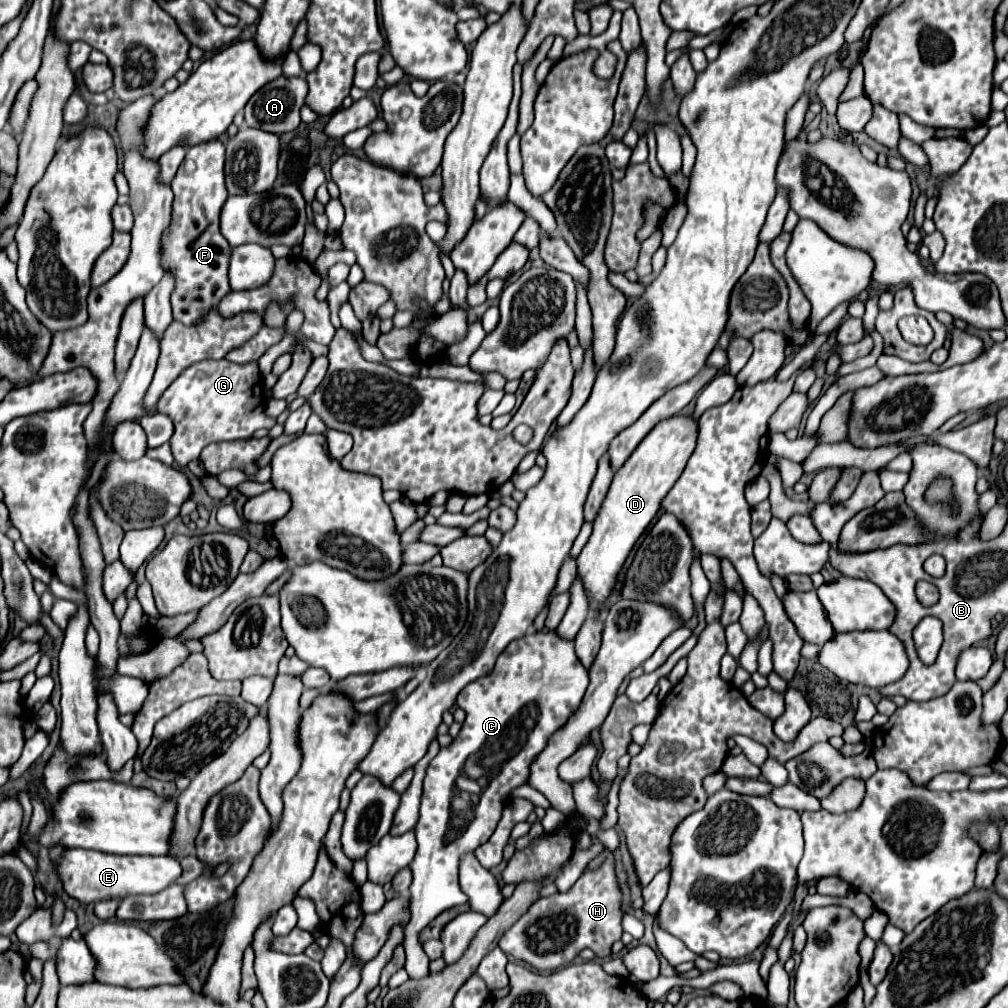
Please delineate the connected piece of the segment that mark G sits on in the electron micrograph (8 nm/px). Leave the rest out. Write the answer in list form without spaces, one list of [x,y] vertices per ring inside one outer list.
[[[203,360],[185,368],[175,382],[161,394],[157,402],[157,410],[167,414],[175,424],[175,434],[171,436],[171,452],[179,466],[187,466],[191,460],[197,460],[201,450],[211,442],[233,442],[233,440],[249,440],[255,430],[275,426],[275,418],[265,414],[265,404],[255,406],[255,386],[261,386],[261,374],[257,362],[233,364],[225,360]]]

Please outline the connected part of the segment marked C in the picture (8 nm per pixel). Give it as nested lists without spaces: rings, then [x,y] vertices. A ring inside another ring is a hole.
[[[547,630],[547,632],[525,634],[513,640],[503,650],[503,654],[499,654],[491,674],[477,678],[475,682],[471,682],[459,692],[457,706],[465,710],[461,732],[451,740],[449,746],[441,746],[439,754],[431,760],[423,780],[419,820],[413,828],[417,838],[417,854],[409,864],[413,874],[413,882],[409,886],[411,918],[405,926],[405,942],[403,942],[407,954],[405,970],[409,972],[409,978],[423,978],[425,974],[429,974],[429,958],[419,942],[421,930],[431,920],[435,920],[443,910],[467,902],[457,882],[457,866],[461,854],[479,848],[483,842],[491,838],[501,818],[501,810],[505,808],[505,804],[509,804],[511,790],[527,784],[529,766],[545,750],[551,736],[561,726],[567,724],[569,714],[573,714],[573,710],[579,708],[587,686],[589,686],[589,676],[573,650],[573,640],[561,638],[557,630]]]

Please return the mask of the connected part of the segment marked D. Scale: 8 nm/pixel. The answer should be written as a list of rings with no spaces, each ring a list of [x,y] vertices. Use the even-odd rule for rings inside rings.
[[[675,414],[663,418],[633,450],[629,460],[615,472],[607,498],[593,522],[593,534],[577,558],[579,574],[585,578],[585,588],[595,602],[603,602],[615,586],[617,574],[625,564],[633,544],[659,514],[661,500],[679,480],[691,458],[699,436],[699,422],[693,414]]]

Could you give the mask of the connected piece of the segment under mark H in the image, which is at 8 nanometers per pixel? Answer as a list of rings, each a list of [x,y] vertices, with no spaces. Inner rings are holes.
[[[609,852],[599,868],[585,872],[567,892],[537,898],[501,936],[499,948],[507,956],[529,962],[539,970],[555,970],[565,966],[573,962],[583,948],[591,948],[597,958],[607,958],[611,956],[611,946],[621,940],[623,916],[623,894],[615,876],[615,854]]]

